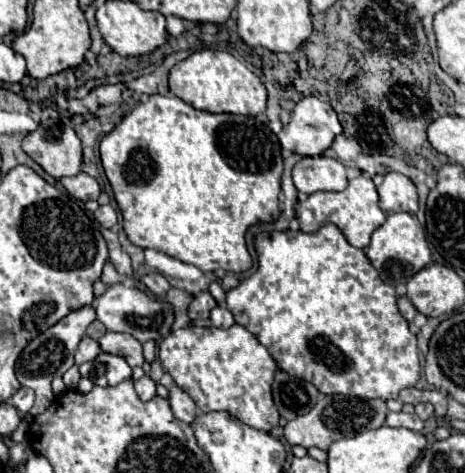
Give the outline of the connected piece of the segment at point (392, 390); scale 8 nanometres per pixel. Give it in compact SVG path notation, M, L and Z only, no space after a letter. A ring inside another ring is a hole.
M328 223L328 225L320 227L314 233L304 233L304 231L260 233L254 239L254 245L256 245L256 253L258 253L258 271L254 275L250 275L248 279L240 281L238 287L230 289L226 293L226 303L228 303L228 309L232 311L232 315L236 317L236 323L244 325L268 349L268 353L274 357L274 361L278 363L278 367L282 371L292 373L294 377L300 377L302 381L308 381L308 383L316 385L316 389L320 393L326 393L326 395L336 395L338 393L338 395L350 395L350 397L360 397L360 399L384 399L384 401L388 401L388 399L396 399L402 389L416 385L416 381L420 377L416 335L410 333L408 321L400 315L400 311L396 307L394 287L380 279L380 275L376 273L376 269L368 261L366 253L362 249L352 247L336 225Z

